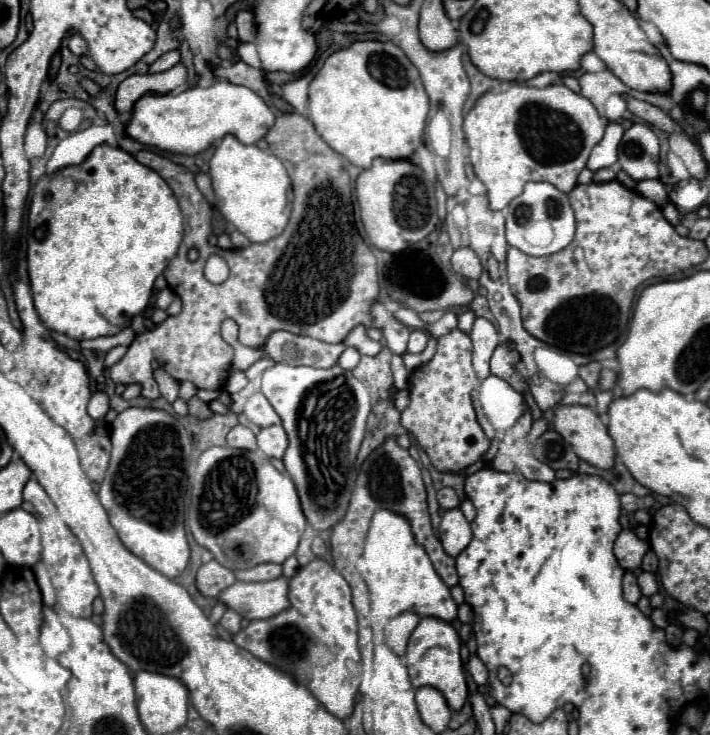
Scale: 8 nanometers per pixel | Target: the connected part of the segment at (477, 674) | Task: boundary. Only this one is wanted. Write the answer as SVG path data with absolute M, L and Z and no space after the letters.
M471 655L467 659L467 673L473 677L477 685L487 685L487 667L479 661L479 657Z

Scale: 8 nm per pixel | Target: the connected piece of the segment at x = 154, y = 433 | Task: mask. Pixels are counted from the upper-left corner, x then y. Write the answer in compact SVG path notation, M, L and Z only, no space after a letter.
M129 407L111 423L111 461L99 487L99 501L121 543L165 577L177 577L189 561L183 529L183 499L191 439L177 417L157 409Z

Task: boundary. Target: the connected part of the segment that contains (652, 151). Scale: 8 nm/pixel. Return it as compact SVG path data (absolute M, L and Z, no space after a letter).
M633 125L619 143L619 165L635 181L659 179L659 141L651 127Z

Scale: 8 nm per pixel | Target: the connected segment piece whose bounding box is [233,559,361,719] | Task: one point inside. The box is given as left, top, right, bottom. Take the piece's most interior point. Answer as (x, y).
(317, 633)

